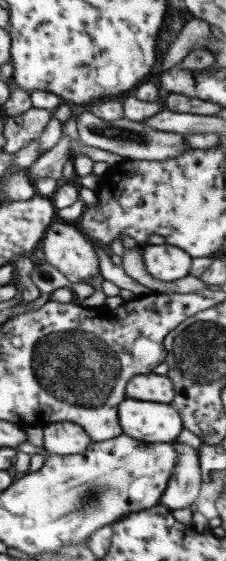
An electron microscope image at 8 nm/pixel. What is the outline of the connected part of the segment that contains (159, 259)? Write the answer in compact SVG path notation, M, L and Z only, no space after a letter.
M147 244L142 248L143 262L148 274L161 282L175 282L188 277L193 259L184 250L162 244Z

